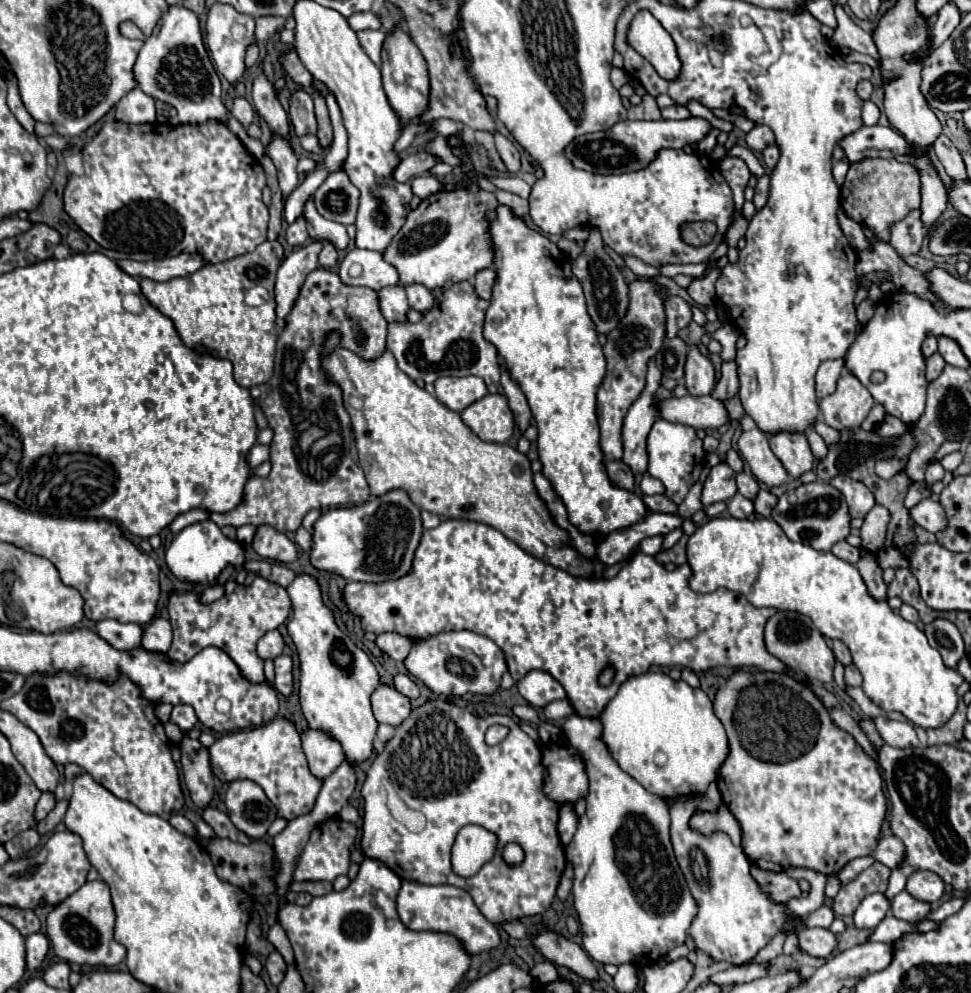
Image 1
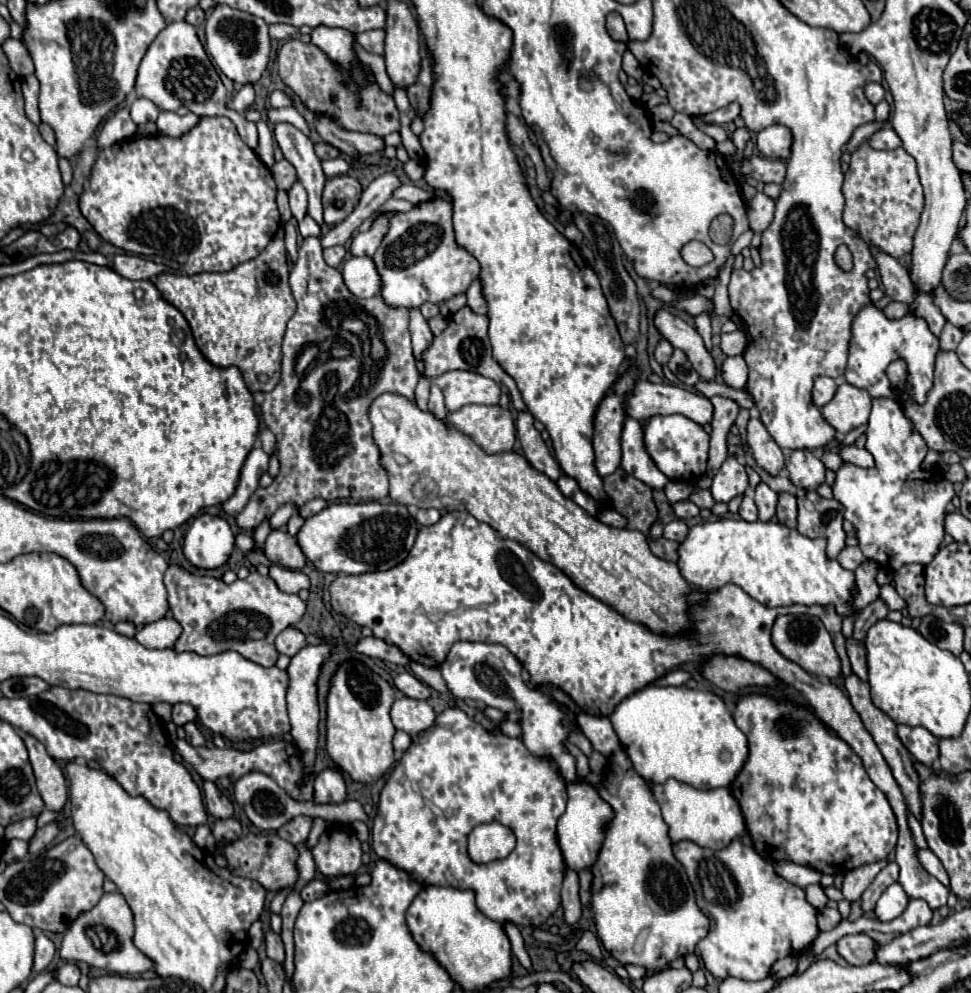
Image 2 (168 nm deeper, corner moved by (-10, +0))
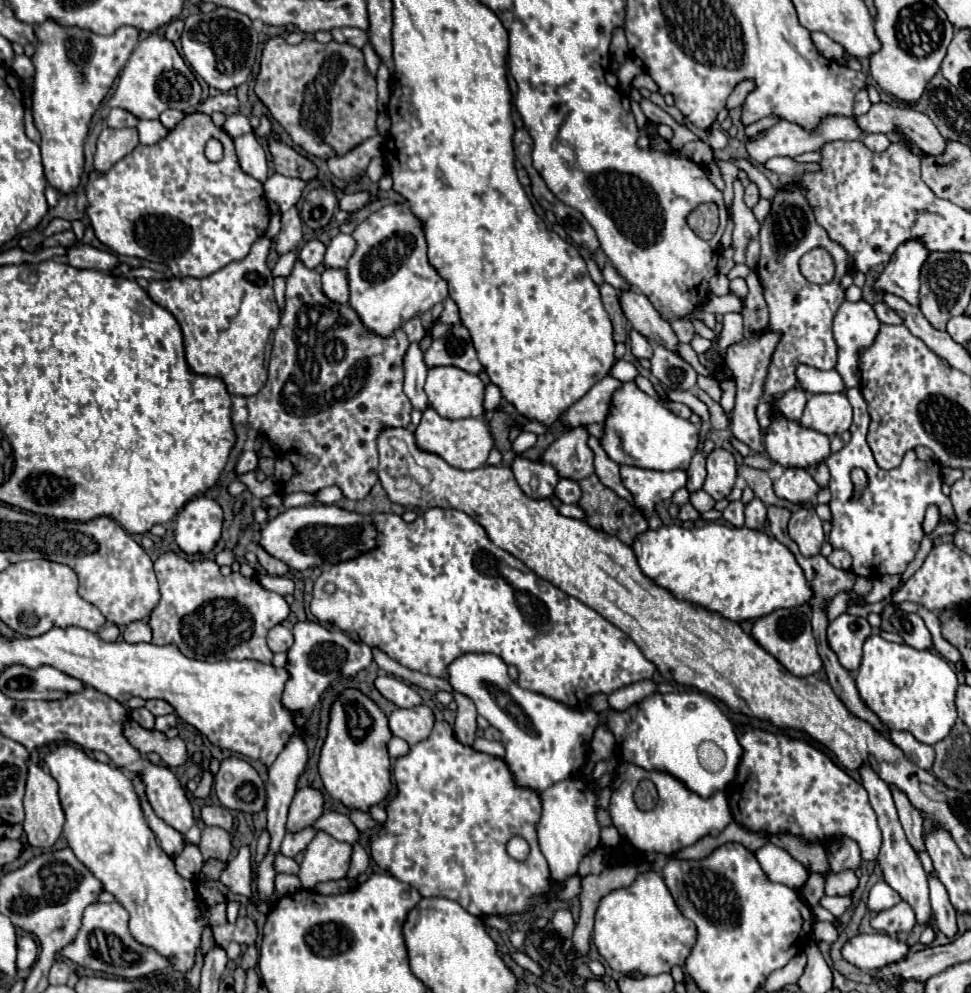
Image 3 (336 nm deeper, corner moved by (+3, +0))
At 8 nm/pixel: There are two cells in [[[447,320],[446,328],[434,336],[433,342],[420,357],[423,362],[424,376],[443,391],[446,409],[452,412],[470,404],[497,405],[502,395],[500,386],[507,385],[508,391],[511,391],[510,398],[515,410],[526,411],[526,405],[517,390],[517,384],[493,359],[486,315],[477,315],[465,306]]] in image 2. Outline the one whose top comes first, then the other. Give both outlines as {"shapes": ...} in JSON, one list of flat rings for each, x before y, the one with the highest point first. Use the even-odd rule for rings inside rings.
{"shapes":[[[469,307,459,309,451,318,447,319,446,328,434,336,433,342,428,349,422,353,420,360,423,362,423,372,426,378,433,381,433,378,443,375,449,371,462,370,473,373,479,373,483,377,493,379,500,386,507,385,508,391,511,391,512,405,517,412,526,411,526,405,523,403,517,384,510,375,504,371,499,363,493,359,491,343,488,336,488,318,486,315,477,315]],[[449,371,433,378,433,382,443,391,444,403,449,412,470,404,497,405,502,395,500,384,469,371]]]}

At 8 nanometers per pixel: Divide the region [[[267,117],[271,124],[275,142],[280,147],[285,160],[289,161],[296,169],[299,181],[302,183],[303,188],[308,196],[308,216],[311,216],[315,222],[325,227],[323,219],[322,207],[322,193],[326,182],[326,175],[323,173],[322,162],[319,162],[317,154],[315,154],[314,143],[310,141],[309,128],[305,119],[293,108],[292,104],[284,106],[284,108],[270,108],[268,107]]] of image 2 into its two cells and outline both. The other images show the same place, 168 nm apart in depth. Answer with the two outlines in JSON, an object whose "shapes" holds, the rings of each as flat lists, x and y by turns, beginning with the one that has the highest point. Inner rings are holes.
{"shapes":[[[292,104,284,106,284,108,270,108,268,107,267,117,271,124,276,123,289,123,294,125,301,132,306,133,309,136,309,128,305,119,293,108]],[[276,123,272,128,275,142,280,147,285,160,296,169,299,181,308,196,308,216,325,227,323,219,322,193,326,182,322,162,315,154,310,138,289,123]]]}

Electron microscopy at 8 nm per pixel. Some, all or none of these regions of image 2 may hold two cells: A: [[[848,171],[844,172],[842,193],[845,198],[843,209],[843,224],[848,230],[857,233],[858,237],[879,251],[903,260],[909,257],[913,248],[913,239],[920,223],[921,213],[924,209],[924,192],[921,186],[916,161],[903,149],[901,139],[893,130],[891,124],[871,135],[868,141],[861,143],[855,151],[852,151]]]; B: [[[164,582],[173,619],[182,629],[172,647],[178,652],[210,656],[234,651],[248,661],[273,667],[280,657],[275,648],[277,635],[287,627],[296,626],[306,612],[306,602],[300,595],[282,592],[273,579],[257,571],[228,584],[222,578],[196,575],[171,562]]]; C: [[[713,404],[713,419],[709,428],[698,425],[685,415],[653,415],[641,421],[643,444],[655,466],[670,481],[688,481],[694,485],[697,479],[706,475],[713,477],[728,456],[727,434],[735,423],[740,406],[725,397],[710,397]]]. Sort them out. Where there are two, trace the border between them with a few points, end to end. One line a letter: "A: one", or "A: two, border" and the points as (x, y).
A: two, border (867, 142), (878, 149), (892, 149), (901, 146)
B: one
C: two, border (708, 428), (709, 445), (704, 474)

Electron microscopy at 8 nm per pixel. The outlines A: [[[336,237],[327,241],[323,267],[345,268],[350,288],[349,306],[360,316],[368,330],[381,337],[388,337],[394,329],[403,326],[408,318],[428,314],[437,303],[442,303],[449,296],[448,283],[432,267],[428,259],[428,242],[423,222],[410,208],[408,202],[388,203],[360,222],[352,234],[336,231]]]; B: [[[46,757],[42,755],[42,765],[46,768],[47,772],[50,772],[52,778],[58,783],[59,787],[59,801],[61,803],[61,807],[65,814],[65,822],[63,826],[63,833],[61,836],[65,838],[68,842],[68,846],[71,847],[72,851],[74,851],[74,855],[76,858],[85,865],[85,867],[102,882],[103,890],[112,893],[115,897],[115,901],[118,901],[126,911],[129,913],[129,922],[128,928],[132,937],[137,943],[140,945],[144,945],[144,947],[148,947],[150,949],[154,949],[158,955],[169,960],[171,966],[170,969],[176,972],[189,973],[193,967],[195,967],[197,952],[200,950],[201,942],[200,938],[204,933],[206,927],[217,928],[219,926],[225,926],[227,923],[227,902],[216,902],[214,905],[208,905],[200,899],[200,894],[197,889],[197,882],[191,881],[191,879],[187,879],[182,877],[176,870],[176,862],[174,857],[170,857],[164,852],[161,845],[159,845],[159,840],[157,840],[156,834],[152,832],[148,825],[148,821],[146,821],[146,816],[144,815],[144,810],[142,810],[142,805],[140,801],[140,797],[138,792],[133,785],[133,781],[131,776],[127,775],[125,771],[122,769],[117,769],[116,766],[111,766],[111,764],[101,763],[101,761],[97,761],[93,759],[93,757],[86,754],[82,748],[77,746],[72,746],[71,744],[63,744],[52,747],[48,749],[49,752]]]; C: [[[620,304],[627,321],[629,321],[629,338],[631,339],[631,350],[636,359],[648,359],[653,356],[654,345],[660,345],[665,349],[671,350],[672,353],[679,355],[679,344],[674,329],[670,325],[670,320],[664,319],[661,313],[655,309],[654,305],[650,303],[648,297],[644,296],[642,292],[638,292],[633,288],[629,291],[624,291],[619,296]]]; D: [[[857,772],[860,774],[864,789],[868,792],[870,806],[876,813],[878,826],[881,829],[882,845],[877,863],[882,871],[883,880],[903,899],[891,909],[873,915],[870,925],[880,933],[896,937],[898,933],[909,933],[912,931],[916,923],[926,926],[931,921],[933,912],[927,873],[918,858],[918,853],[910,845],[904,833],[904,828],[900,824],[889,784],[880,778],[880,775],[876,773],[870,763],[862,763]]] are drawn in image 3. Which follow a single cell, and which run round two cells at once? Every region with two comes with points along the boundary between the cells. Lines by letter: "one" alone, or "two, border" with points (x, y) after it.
A: two, border (351, 234), (356, 244), (345, 267)
B: one
C: two, border (630, 328), (632, 327), (637, 330), (653, 345)
D: two, border (903, 899), (913, 911), (917, 922)

